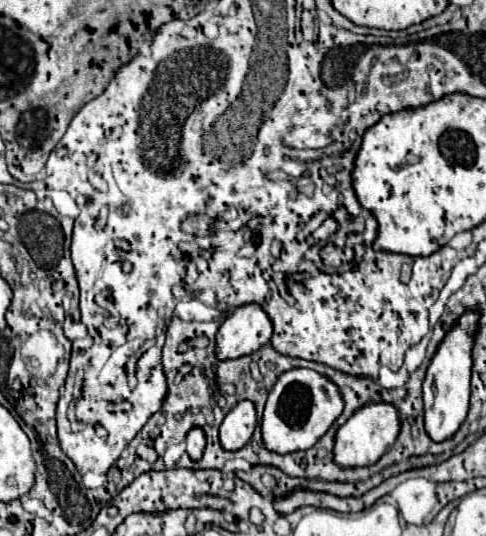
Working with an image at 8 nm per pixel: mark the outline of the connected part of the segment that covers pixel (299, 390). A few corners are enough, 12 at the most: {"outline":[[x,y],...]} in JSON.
{"outline":[[314,369],[270,389],[262,439],[270,451],[310,449],[344,399]]}

